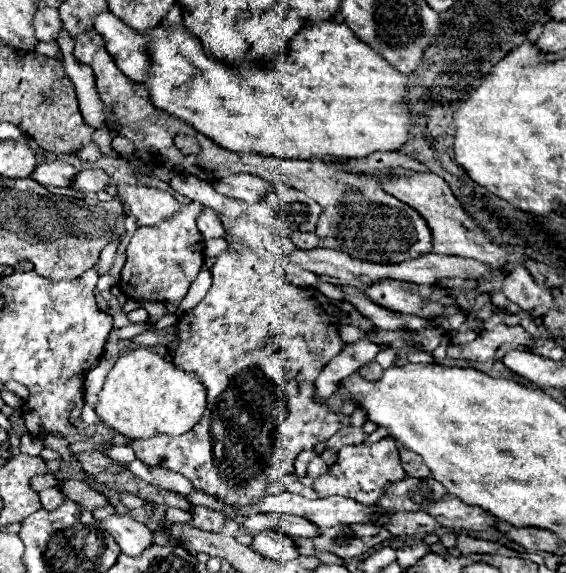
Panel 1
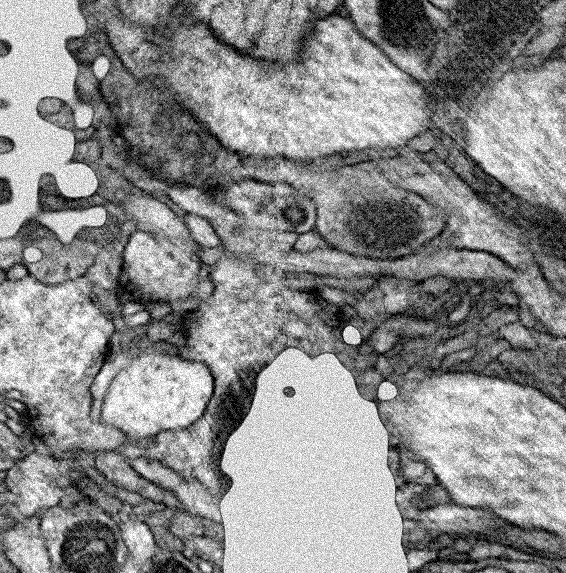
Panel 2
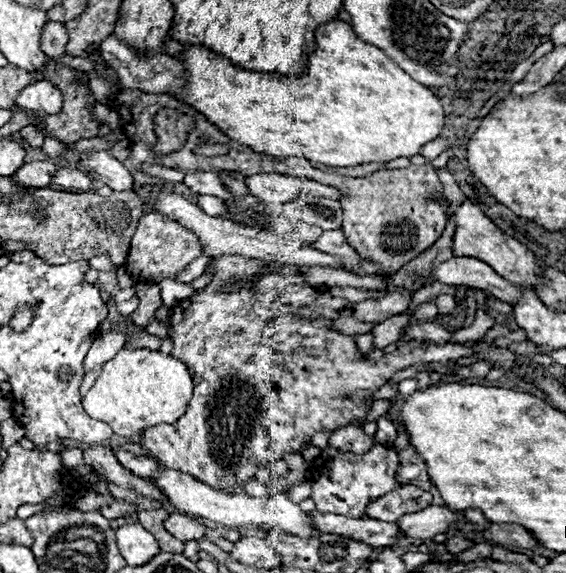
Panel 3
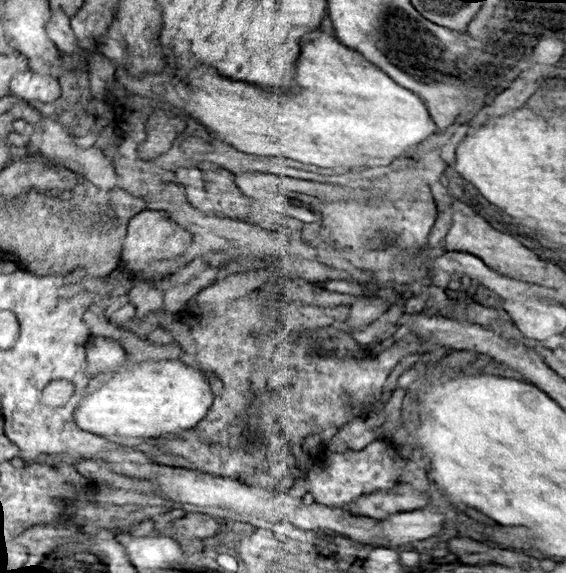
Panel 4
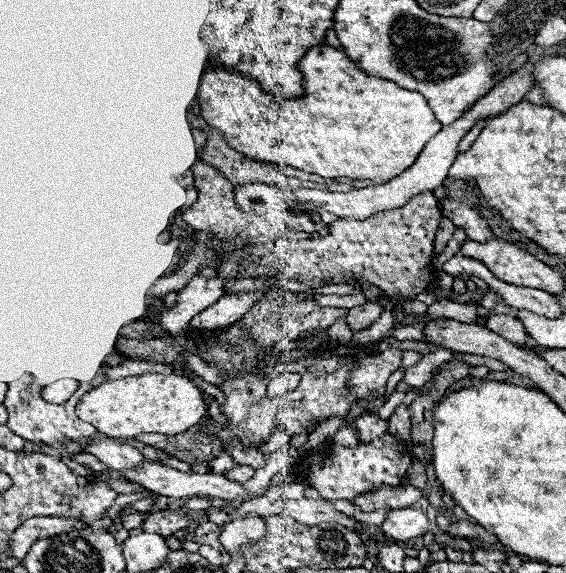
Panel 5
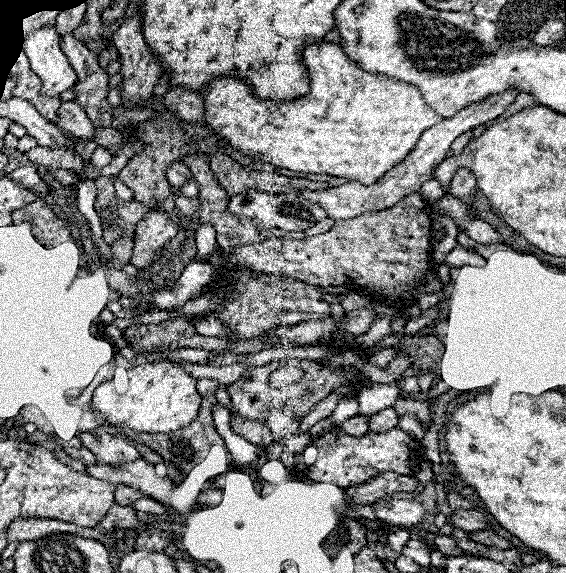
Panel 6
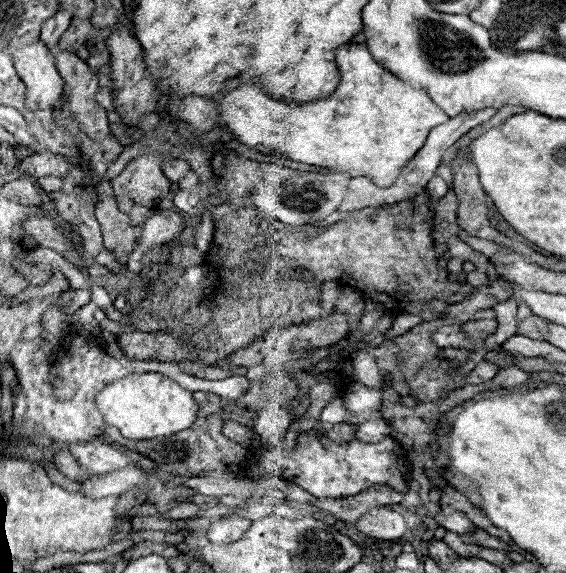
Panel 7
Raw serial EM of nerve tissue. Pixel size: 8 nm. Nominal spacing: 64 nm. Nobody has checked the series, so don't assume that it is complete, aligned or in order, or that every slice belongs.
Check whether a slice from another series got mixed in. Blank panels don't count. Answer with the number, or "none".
none

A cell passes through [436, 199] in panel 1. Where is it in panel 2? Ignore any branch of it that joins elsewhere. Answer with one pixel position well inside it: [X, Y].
[475, 226]

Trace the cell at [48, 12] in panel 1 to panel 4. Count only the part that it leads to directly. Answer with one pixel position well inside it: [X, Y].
[58, 29]

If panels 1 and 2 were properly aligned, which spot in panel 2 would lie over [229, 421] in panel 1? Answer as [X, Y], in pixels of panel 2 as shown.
[231, 417]

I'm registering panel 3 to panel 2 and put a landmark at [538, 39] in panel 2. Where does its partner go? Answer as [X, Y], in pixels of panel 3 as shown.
[553, 51]

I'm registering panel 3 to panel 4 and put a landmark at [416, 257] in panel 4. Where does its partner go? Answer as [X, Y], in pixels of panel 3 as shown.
[427, 263]

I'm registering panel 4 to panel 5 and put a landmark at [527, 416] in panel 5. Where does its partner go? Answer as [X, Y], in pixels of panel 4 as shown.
[528, 413]

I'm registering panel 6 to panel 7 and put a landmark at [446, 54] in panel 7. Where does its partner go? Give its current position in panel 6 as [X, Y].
[442, 52]

